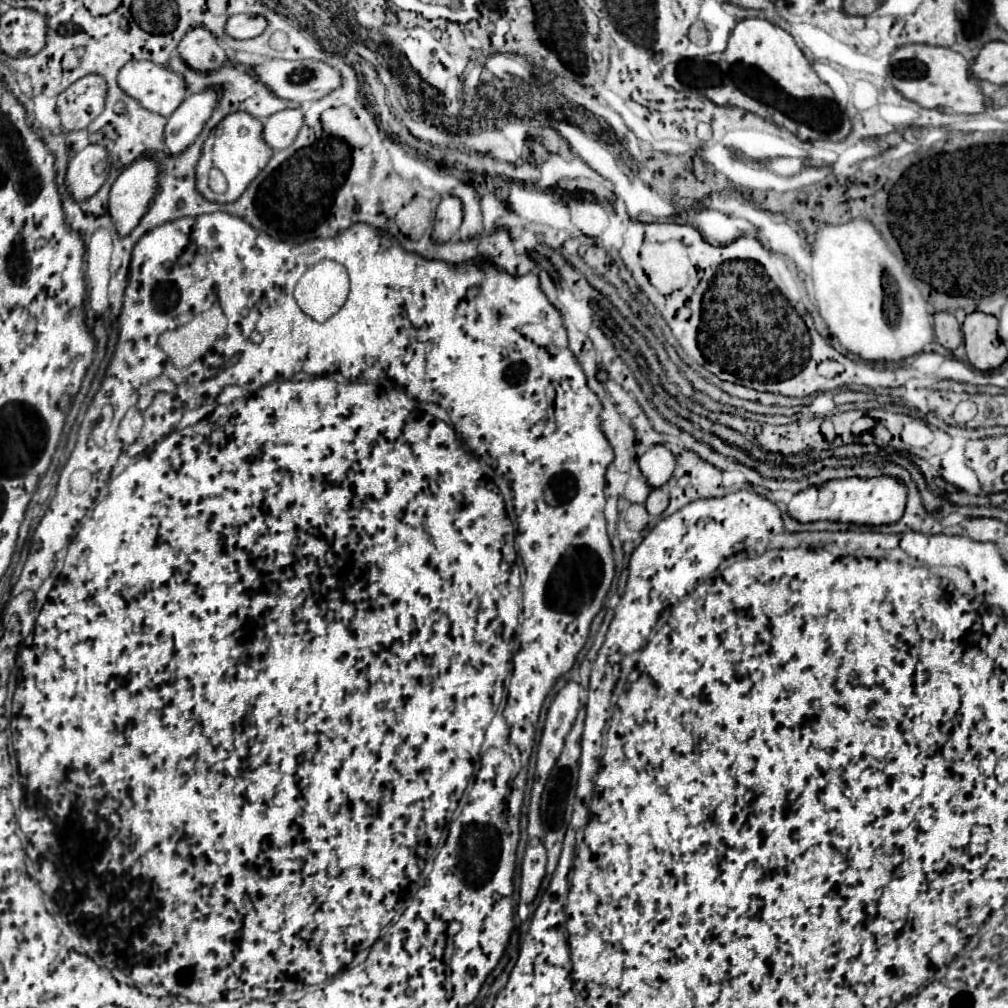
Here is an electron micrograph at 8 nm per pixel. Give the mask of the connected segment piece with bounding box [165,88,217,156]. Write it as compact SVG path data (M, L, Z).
M213 88L185 96L185 102L169 116L165 126L165 146L171 156L181 154L195 142L215 106L217 90Z

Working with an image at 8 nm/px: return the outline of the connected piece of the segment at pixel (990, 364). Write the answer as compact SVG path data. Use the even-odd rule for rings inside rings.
M973 312L965 318L963 324L967 360L977 370L999 368L1007 360L1007 348L997 336L997 318Z

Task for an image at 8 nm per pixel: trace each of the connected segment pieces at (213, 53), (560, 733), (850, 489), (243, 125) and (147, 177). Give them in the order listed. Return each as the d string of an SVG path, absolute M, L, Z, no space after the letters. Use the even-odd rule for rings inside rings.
M201 26L189 30L183 36L177 46L177 52L183 62L197 72L215 72L217 68L231 64L231 58L225 50L221 50L215 36Z
M569 682L565 688L559 690L559 694L555 696L547 712L547 720L537 752L537 772L535 772L537 778L545 780L549 776L551 768L555 766L563 750L565 736L569 734L577 718L577 712L579 712L579 684Z
M879 476L879 478L845 478L845 480L831 480L821 486L811 486L793 496L789 502L789 514L799 522L817 522L817 520L831 520L831 522L851 522L851 524L865 524L865 526L881 526L893 524L901 518L905 510L907 490L897 478Z
M233 112L229 116L225 116L209 134L209 138L203 144L201 150L201 158L197 164L197 190L211 202L235 202L245 188L255 180L255 176L267 166L273 150L267 146L267 142L263 140L263 122L247 112ZM211 168L219 168L229 186L225 194L215 194L209 190L207 180L209 180L209 170Z
M141 156L131 166L121 170L111 186L109 216L121 236L127 236L147 212L157 192L159 164L153 158Z

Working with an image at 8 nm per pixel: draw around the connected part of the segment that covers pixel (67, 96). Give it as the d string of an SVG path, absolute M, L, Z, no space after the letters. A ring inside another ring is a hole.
M89 74L63 90L57 96L57 112L61 116L63 130L85 130L103 112L105 96L107 84L101 76L95 74Z

